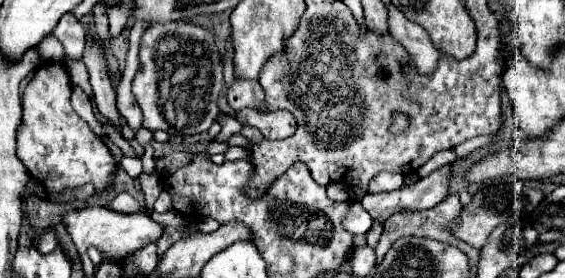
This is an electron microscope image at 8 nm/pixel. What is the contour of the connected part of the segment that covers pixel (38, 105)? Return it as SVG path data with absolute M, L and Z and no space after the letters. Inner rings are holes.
M43 63L23 93L23 121L17 129L17 157L47 193L59 195L67 187L77 189L91 183L97 193L113 185L117 161L109 147L71 107L69 71L61 63Z

